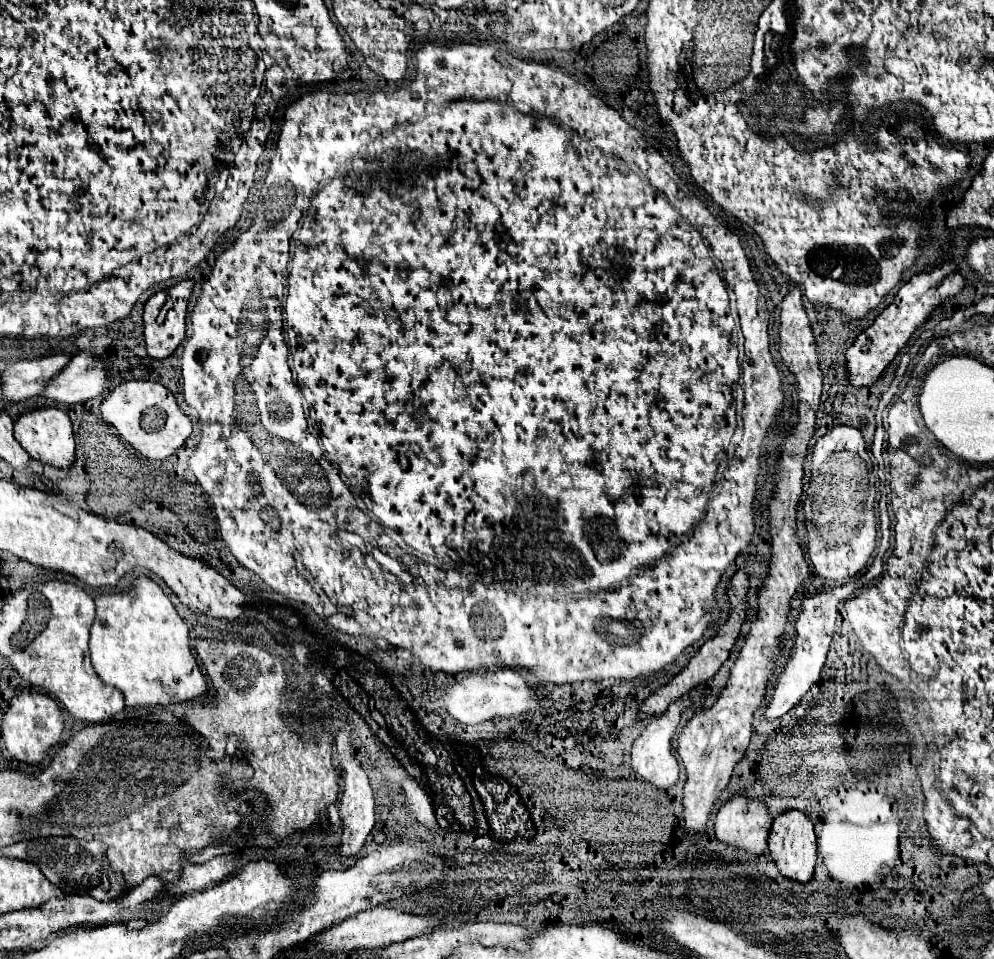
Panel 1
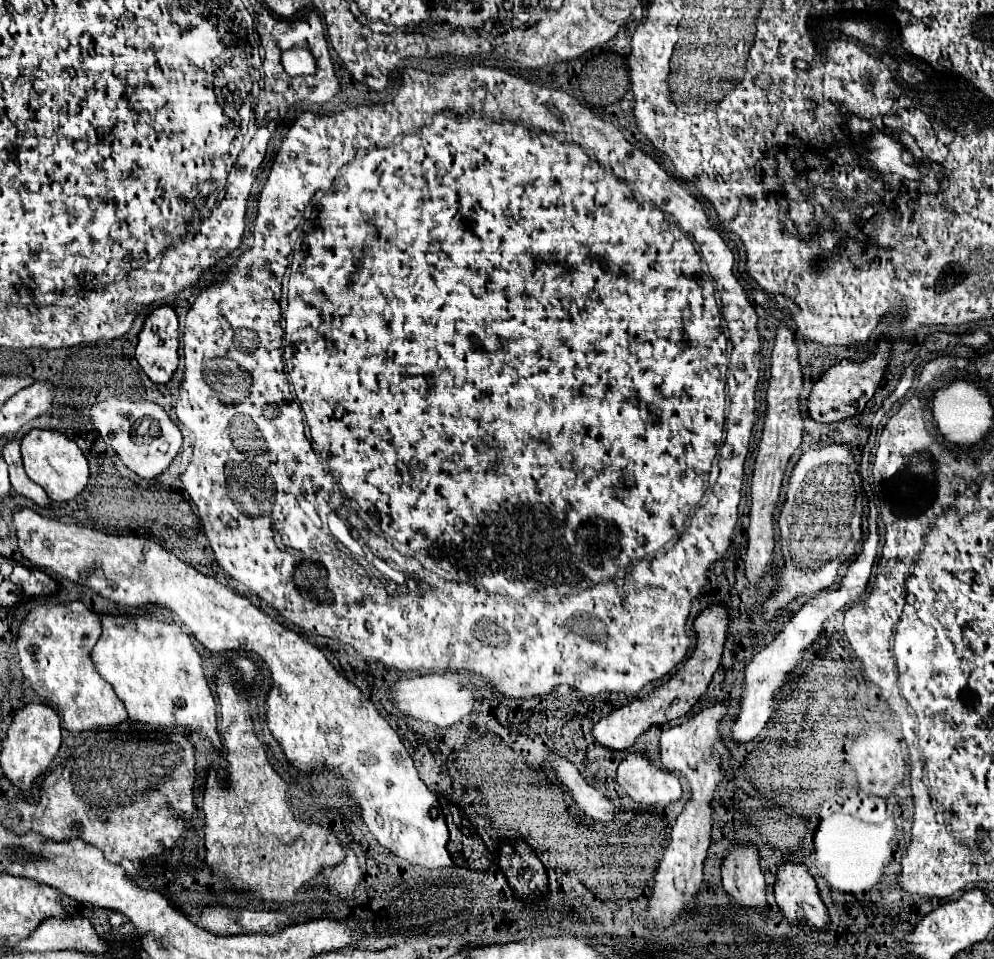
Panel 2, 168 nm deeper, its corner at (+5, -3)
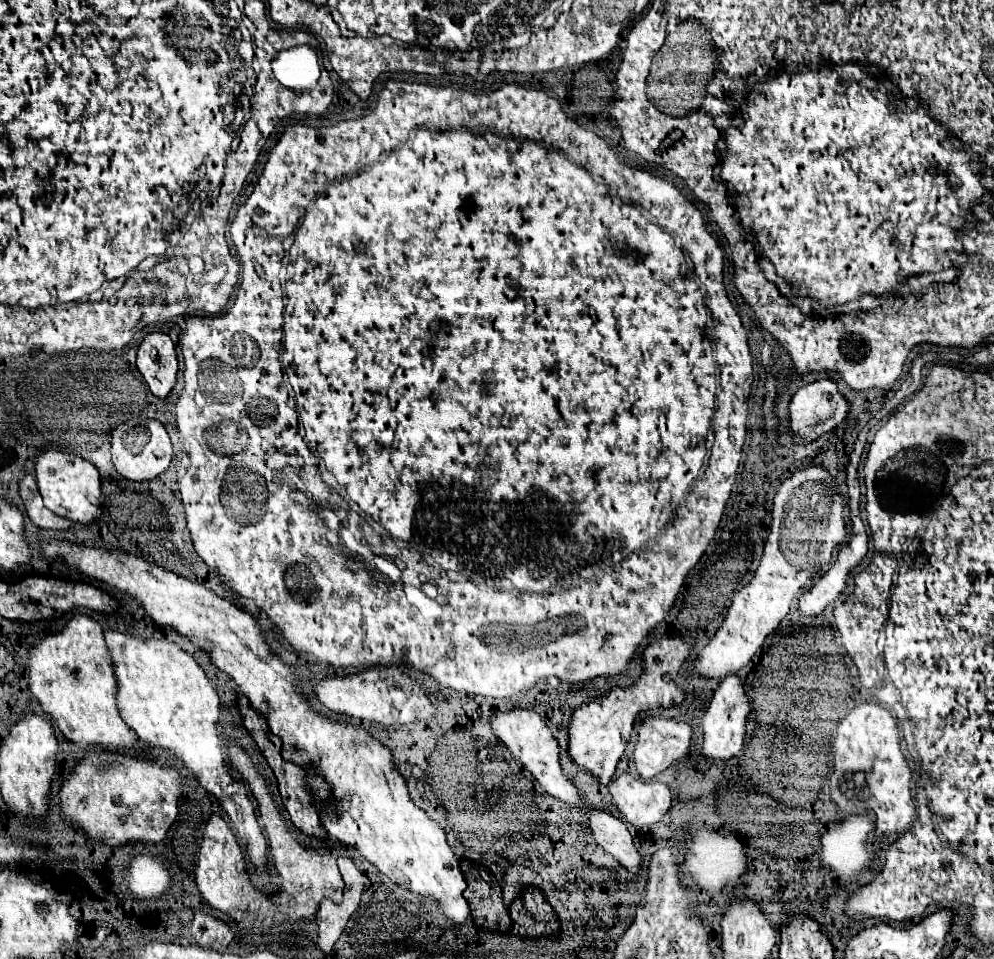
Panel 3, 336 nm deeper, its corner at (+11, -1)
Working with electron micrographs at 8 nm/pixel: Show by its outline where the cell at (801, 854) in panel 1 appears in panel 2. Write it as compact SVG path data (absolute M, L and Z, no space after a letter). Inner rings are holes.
M781 861L775 875L775 901L791 923L827 929L829 915L821 901L815 879L803 863Z

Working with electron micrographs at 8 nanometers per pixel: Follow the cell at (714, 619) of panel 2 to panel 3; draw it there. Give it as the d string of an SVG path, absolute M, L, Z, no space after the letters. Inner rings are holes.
M683 637L657 639L643 651L641 675L631 687L613 687L609 693L589 697L581 707L577 707L569 721L569 759L589 771L599 781L599 785L609 785L613 781L617 761L629 743L629 733L637 713L683 703L685 693L679 689L677 677L681 663L685 663L689 653L691 645Z

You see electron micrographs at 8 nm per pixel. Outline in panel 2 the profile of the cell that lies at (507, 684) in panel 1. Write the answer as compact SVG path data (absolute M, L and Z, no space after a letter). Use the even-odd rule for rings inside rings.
M433 673L425 677L399 681L393 687L393 701L397 709L405 715L411 715L427 723L435 723L439 727L447 727L447 725L457 723L461 717L469 715L471 711L477 711L483 703L483 697L477 697L471 687L463 685L459 673L443 673L443 675ZM457 713L463 713L463 715L457 715Z

